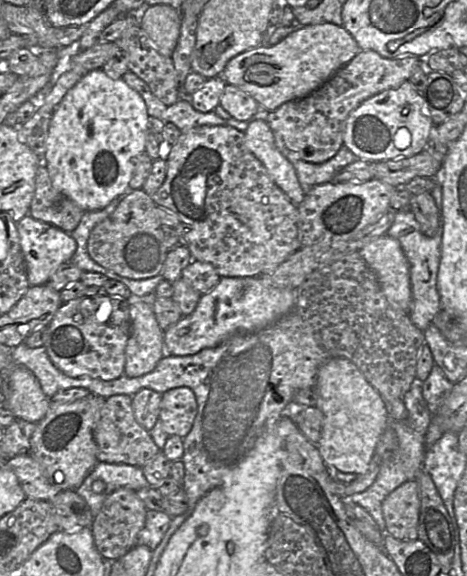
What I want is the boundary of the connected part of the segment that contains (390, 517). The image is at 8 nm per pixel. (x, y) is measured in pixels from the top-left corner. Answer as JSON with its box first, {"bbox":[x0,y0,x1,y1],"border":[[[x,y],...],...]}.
{"bbox":[382,480,420,541],"border":[[[416,480],[394,489],[383,500],[382,513],[387,534],[401,541],[418,539],[420,496]]]}

